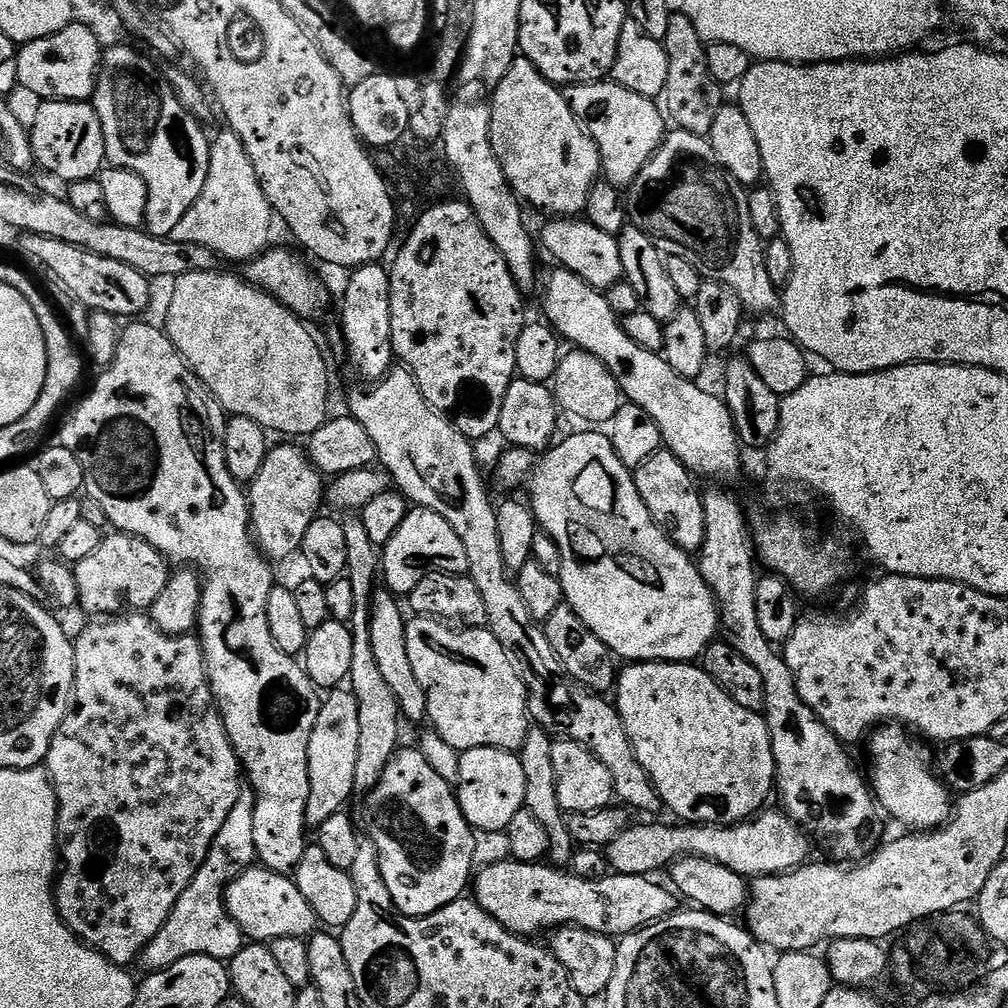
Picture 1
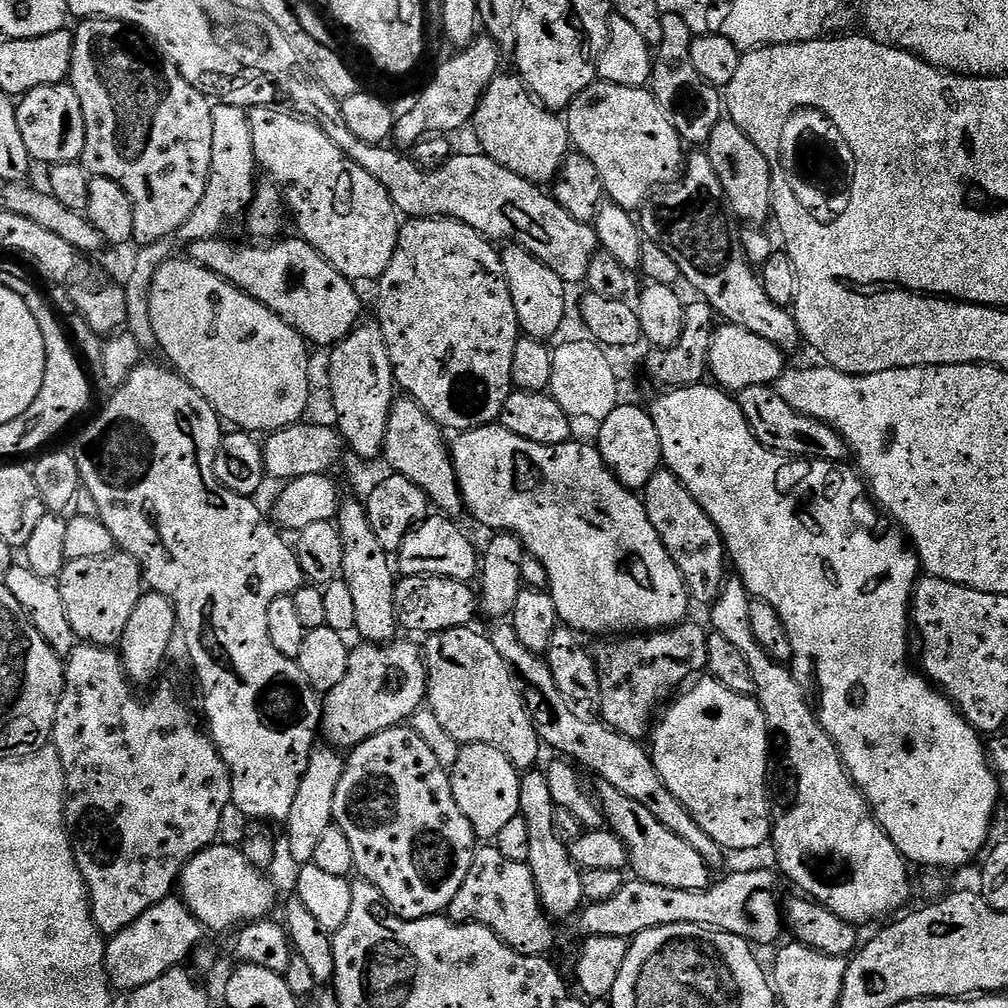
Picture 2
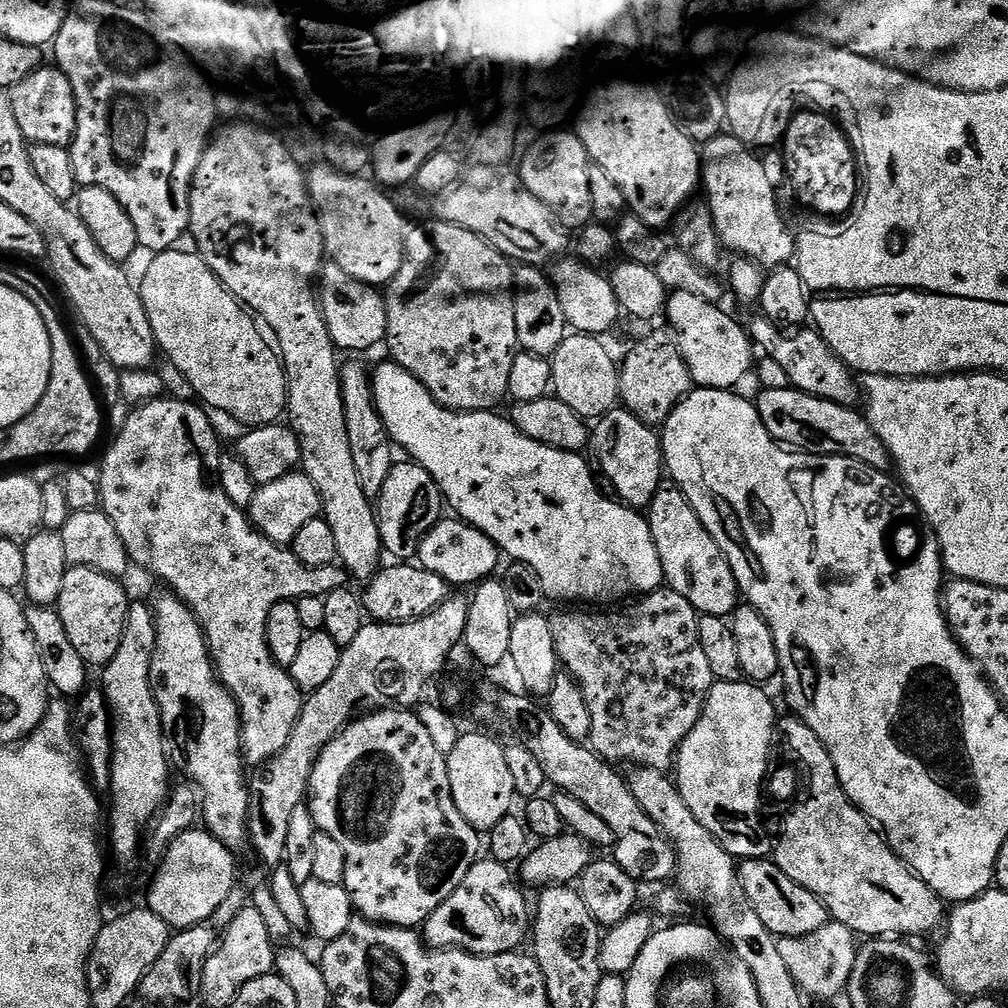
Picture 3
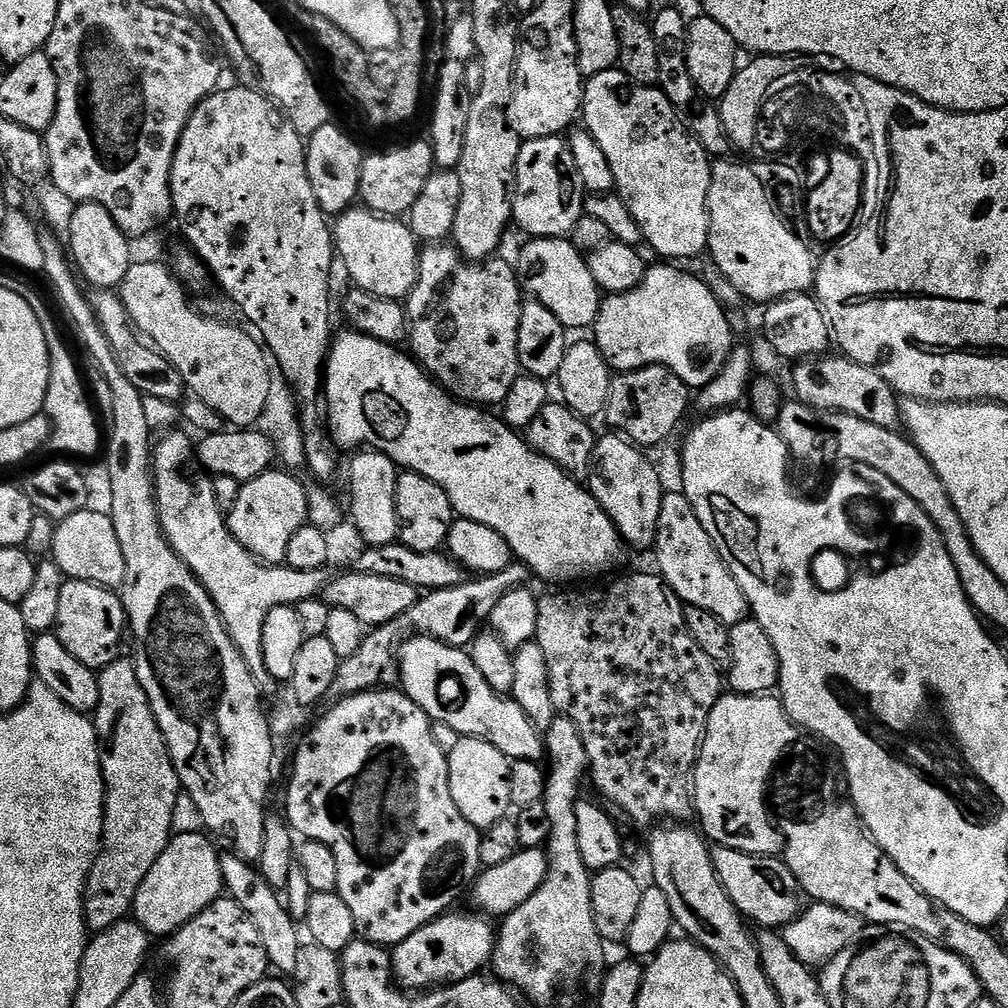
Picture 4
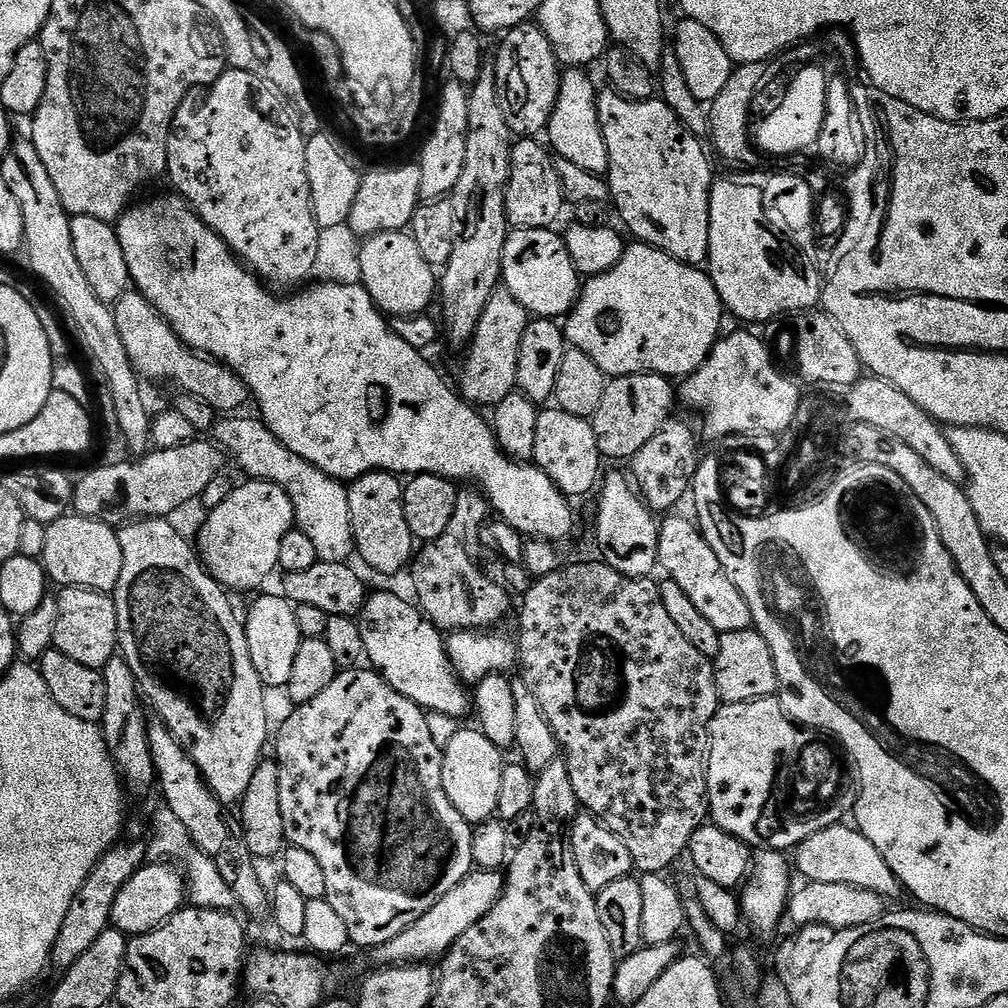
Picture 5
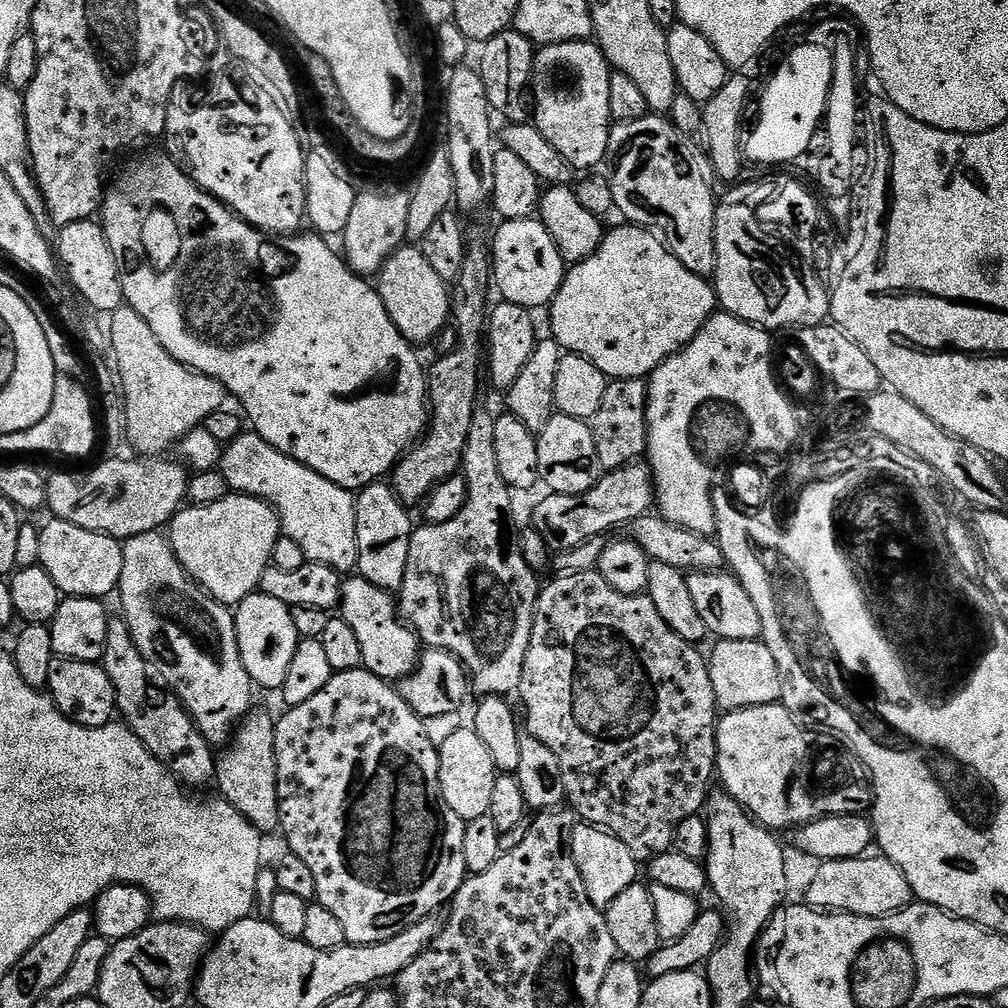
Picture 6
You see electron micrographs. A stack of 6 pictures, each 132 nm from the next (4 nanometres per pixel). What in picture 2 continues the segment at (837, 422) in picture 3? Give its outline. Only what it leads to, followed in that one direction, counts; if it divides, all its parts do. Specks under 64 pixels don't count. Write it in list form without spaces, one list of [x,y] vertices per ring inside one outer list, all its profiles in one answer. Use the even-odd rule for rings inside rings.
[[[763,384],[750,386],[738,393],[738,403],[750,430],[772,452],[782,452],[785,456],[797,458],[819,458],[844,462],[849,459],[848,443],[836,433],[831,426],[810,416],[803,416],[794,410],[776,393],[775,387]]]

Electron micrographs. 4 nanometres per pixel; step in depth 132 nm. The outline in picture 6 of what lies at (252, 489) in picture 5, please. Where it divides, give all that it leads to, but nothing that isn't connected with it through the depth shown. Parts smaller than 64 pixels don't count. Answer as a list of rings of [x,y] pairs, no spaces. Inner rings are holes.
[[[230,494],[222,498],[222,502],[214,502],[214,506],[181,507],[166,528],[168,541],[182,567],[218,603],[229,606],[242,603],[247,596],[259,589],[262,574],[272,563],[274,542],[278,542],[281,534],[280,519],[265,500],[239,494]]]

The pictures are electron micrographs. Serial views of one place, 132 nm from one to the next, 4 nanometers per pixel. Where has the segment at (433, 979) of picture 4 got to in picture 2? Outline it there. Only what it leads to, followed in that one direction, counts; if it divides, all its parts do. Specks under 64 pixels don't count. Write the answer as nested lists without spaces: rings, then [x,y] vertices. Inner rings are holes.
[[[495,846],[477,847],[474,862],[470,862],[470,874],[466,874],[462,890],[454,894],[454,902],[450,902],[446,915],[455,924],[486,926],[518,954],[543,956],[551,953],[556,940],[553,921],[540,905],[534,874],[527,864],[510,862]]]

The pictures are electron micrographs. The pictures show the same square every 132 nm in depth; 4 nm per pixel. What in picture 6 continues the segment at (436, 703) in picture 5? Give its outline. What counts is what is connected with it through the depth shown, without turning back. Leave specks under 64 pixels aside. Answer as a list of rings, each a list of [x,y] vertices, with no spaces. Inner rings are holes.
[[[352,574],[344,580],[338,615],[354,629],[362,649],[362,665],[378,678],[399,682],[416,671],[422,655],[419,636],[404,623],[393,593],[374,586],[365,576]]]

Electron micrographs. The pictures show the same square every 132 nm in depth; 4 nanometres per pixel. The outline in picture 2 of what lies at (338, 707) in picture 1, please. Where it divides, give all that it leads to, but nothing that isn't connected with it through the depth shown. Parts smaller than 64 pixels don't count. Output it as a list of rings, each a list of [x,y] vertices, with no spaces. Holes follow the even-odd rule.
[[[331,746],[317,747],[308,759],[308,769],[302,778],[302,786],[298,786],[298,795],[294,798],[294,806],[290,806],[290,814],[286,821],[288,852],[297,860],[297,865],[303,866],[315,861],[322,833],[330,830],[334,822],[334,794],[338,794],[338,784],[342,782],[344,762],[345,757]]]

